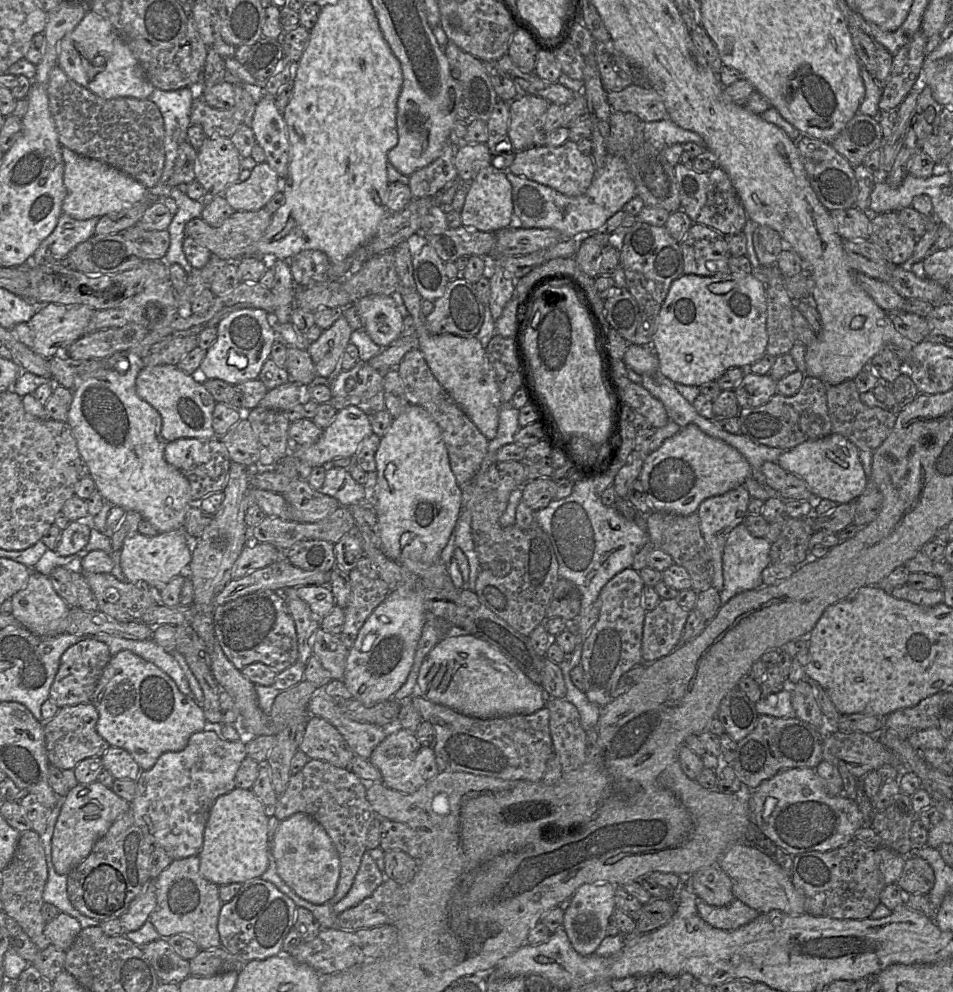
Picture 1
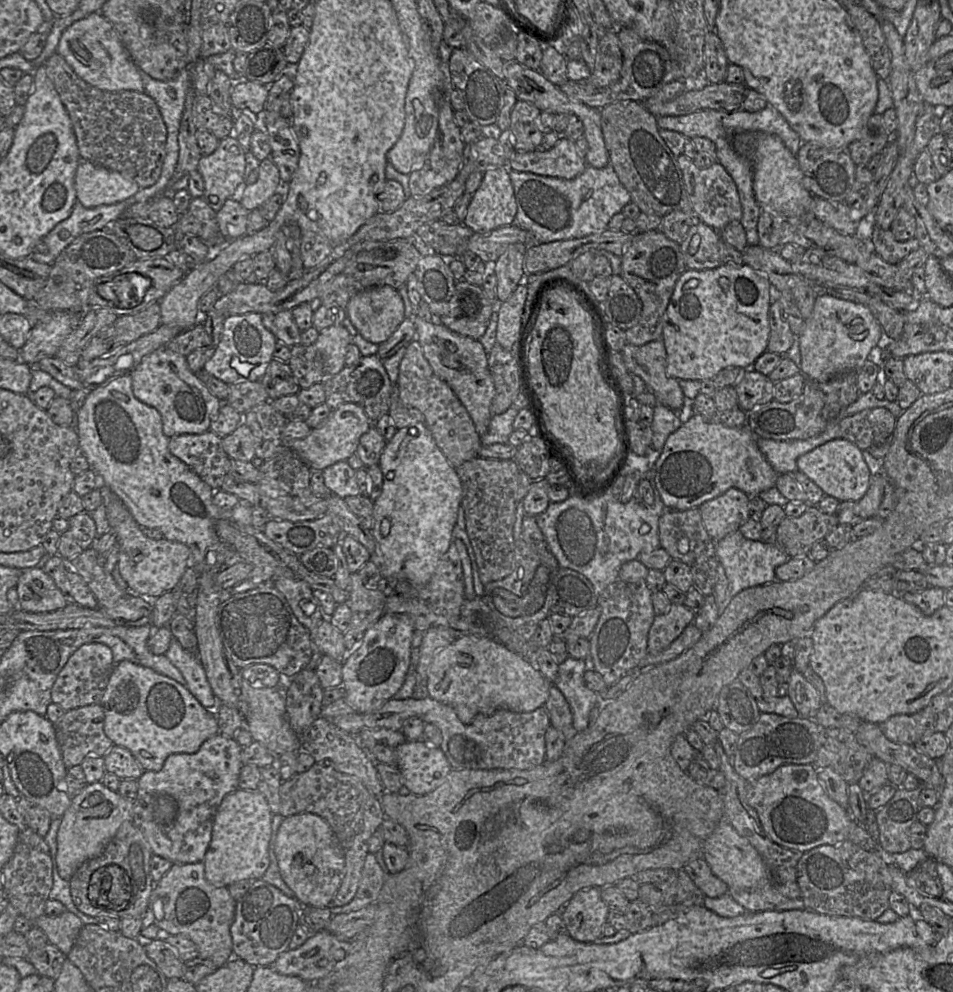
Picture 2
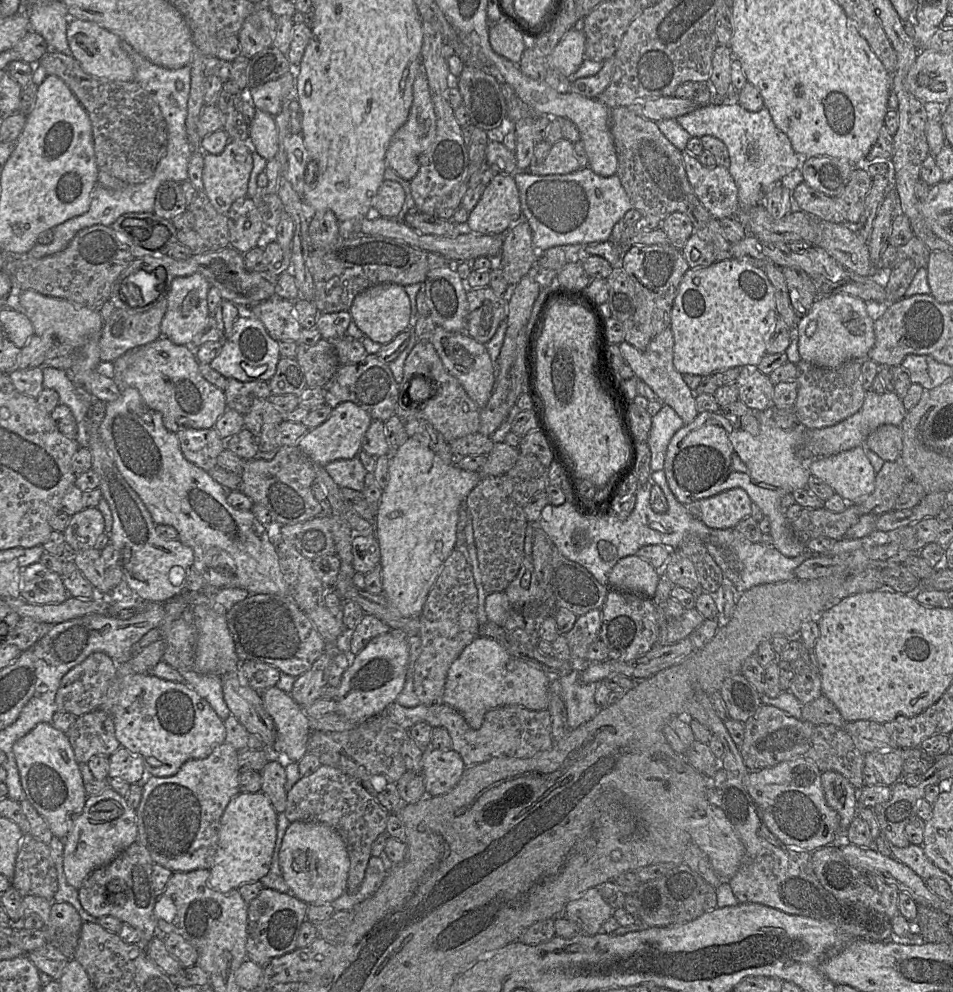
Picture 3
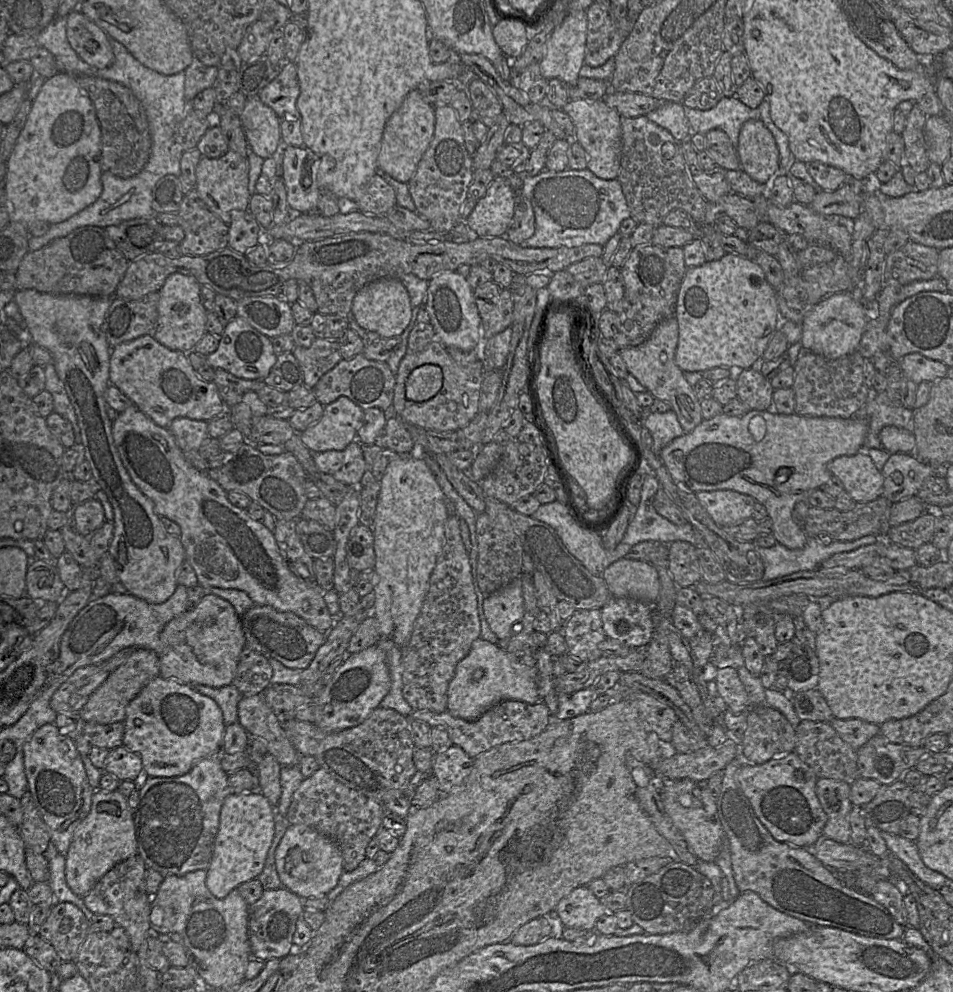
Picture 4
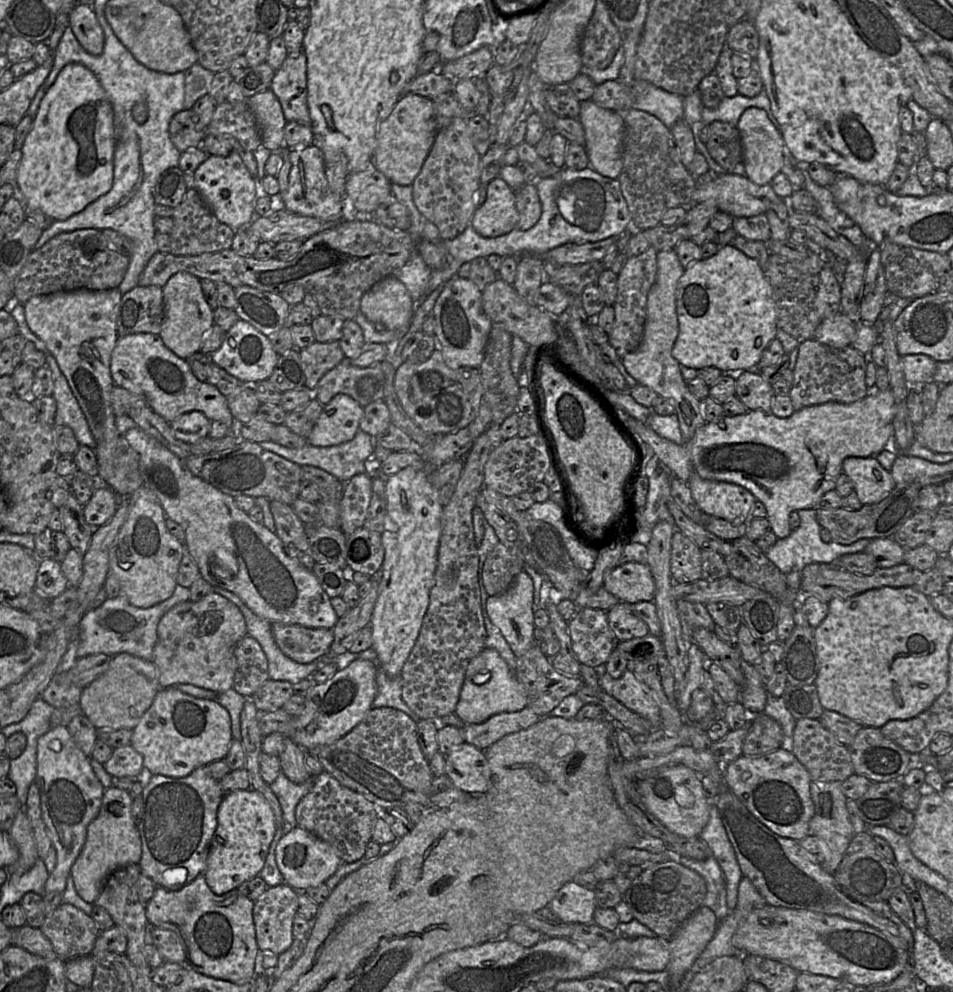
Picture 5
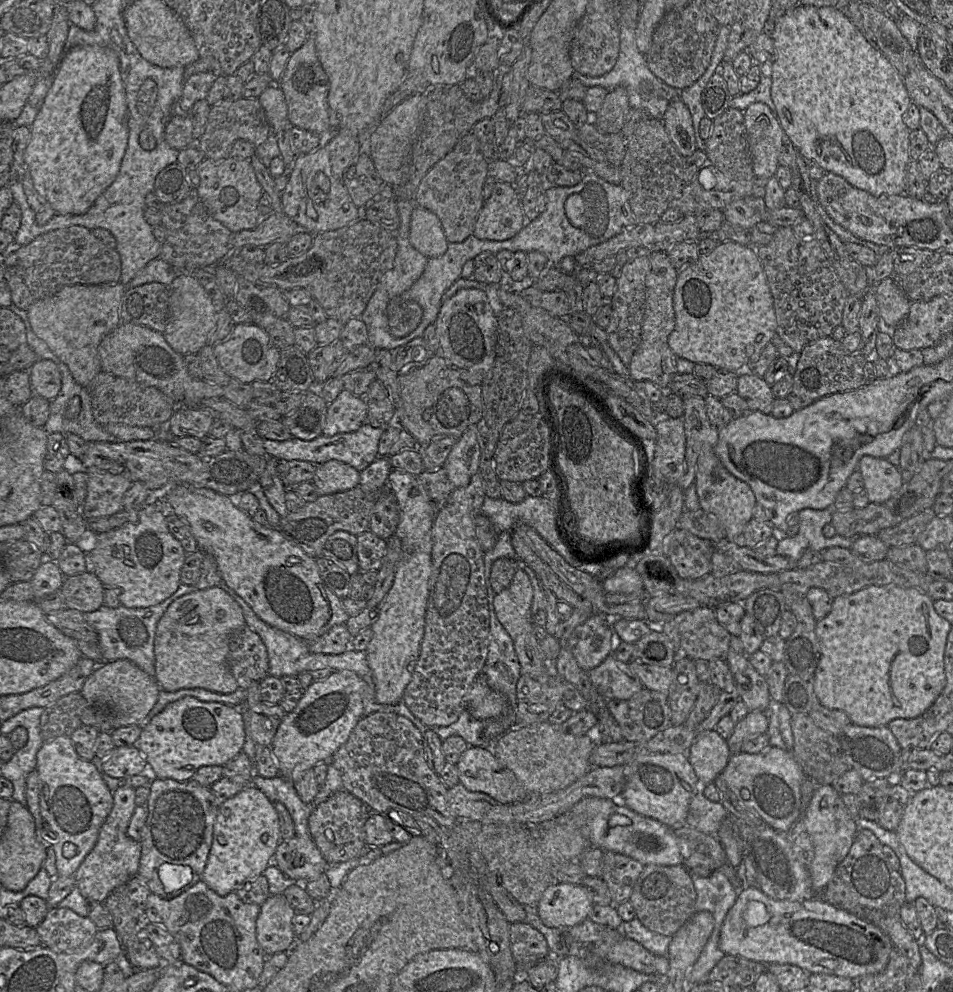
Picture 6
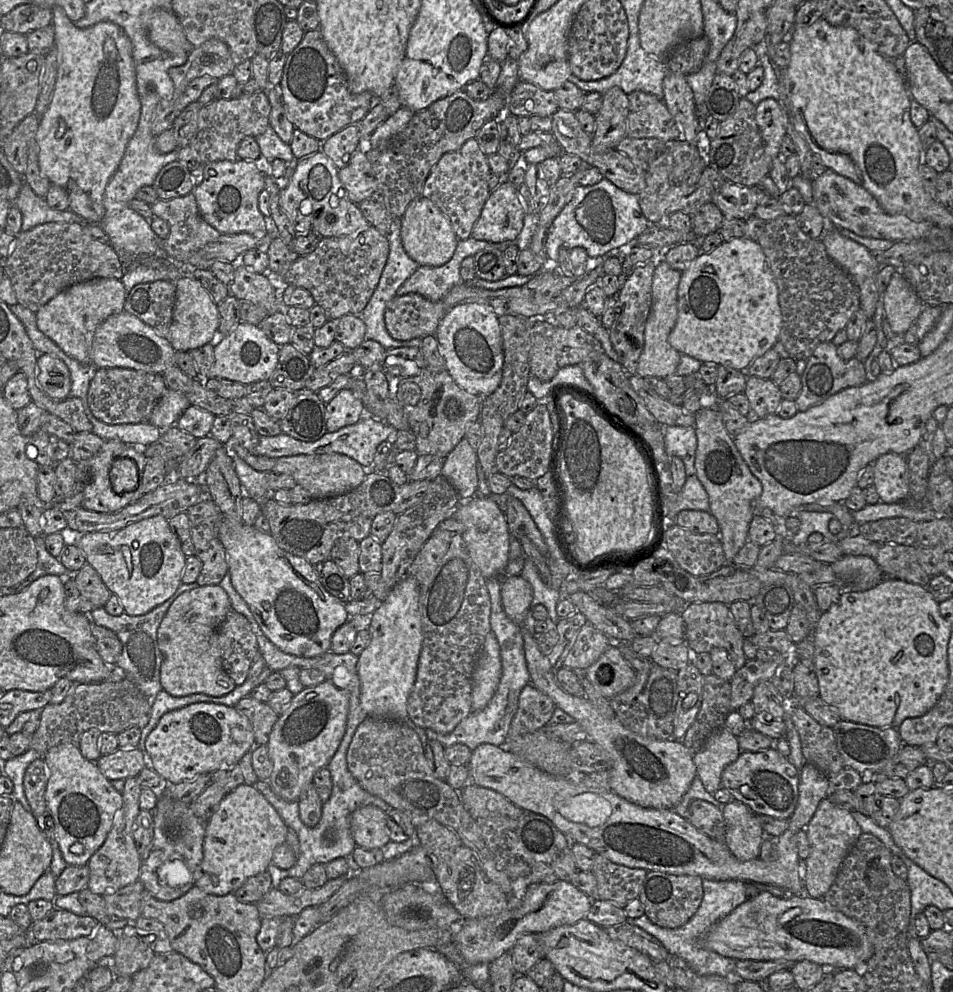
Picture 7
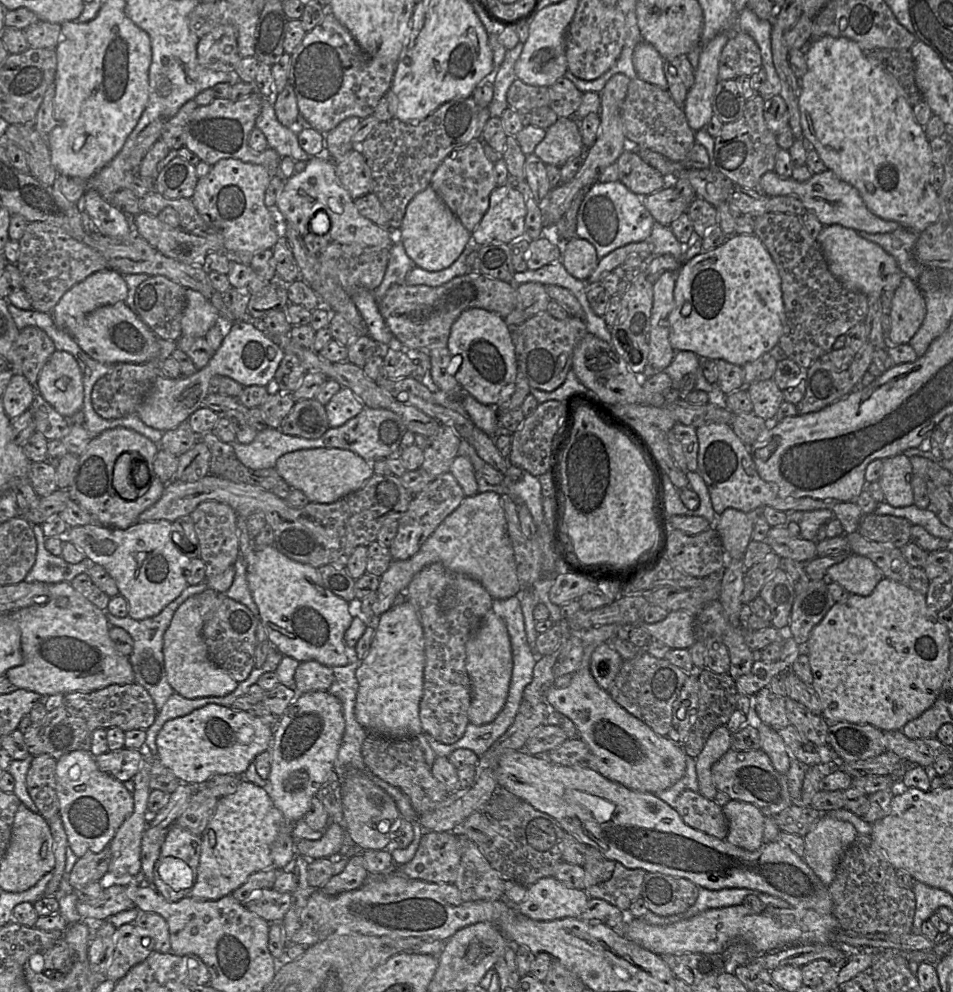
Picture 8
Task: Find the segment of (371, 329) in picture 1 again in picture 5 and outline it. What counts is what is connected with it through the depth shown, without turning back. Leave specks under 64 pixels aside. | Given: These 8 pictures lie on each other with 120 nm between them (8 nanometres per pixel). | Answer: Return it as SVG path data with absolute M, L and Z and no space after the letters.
M388 276L364 293L360 312L373 324L404 332L413 317L413 301L405 285L397 277Z

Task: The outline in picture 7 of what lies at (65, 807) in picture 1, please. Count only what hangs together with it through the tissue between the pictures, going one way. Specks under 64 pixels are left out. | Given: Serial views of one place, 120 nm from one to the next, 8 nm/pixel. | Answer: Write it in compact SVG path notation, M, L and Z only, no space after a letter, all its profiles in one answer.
M138 776L125 780L125 787L122 792L123 806L105 842L87 863L90 872L87 888L95 894L101 896L112 894L139 880L143 860L141 860L136 849L133 830L136 819L141 811L139 807L141 790L142 787L139 783Z

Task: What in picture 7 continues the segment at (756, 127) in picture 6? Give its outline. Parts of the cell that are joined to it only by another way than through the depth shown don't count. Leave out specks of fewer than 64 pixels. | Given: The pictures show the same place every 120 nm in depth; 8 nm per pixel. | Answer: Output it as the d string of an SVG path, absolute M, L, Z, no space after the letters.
M766 98L756 105L756 122L771 158L780 156L780 146L787 133L789 114L774 98Z

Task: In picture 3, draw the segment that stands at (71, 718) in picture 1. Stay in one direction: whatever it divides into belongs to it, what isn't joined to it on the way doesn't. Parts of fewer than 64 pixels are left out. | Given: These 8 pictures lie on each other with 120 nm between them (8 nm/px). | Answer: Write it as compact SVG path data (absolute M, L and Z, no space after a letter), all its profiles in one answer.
M96 709L77 717L76 721L66 732L66 735L78 764L87 763L95 755L109 757L121 746L115 736L115 726L111 714L101 709Z

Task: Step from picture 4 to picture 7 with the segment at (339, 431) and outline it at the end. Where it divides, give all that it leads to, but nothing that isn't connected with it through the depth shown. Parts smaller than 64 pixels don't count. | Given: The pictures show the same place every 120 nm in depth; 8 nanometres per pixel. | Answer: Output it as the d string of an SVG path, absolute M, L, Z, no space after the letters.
M350 389L340 390L326 404L327 432L336 432L342 427L357 423L365 415L360 398Z

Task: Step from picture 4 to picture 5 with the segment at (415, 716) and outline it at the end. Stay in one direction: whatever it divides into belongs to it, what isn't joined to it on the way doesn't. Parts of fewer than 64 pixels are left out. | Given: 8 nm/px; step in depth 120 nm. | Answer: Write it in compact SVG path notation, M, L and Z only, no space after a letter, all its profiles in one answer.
M526 706L517 712L502 712L491 716L481 724L465 724L455 714L438 720L436 725L453 726L462 730L465 743L485 751L501 738L527 729L541 720L531 708Z

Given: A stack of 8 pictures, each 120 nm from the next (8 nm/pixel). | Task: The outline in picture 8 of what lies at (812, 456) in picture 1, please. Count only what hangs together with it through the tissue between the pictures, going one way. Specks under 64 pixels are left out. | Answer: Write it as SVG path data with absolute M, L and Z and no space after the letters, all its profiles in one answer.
M901 453L883 460L882 473L878 483L885 501L893 507L914 504L911 478L914 475L910 458Z

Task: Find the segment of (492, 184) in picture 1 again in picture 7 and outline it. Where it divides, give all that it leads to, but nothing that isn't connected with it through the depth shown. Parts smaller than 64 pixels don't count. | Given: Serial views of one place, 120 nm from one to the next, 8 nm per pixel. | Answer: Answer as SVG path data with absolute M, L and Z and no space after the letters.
M507 181L491 191L471 237L489 242L515 240L523 229L524 211L517 189Z

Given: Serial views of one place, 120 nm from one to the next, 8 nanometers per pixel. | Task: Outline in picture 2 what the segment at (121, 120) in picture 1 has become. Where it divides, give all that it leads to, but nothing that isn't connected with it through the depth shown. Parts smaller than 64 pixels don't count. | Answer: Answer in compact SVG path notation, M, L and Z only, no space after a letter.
M58 53L53 54L45 62L45 66L69 114L81 159L115 170L133 179L142 188L154 185L162 172L167 140L167 128L154 99L145 92L132 90L110 92L92 86L81 79Z

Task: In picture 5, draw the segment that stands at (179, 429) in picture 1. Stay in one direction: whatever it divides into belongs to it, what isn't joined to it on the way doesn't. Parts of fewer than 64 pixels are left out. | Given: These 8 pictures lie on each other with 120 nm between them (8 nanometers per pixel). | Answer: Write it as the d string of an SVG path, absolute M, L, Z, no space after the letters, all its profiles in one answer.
M136 333L118 337L111 354L110 373L114 385L143 396L147 405L168 423L182 414L199 411L211 421L225 422L231 434L238 435L238 422L229 409L227 397L214 385L199 381L186 359L169 350L159 334Z

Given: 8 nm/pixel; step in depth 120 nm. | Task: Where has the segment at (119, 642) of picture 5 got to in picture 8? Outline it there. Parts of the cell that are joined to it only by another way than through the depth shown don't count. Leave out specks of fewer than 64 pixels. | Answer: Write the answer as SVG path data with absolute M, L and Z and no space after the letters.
M201 582L194 586L188 585L182 593L169 603L158 615L144 620L135 620L129 616L119 618L107 613L107 620L111 627L122 628L132 637L133 650L129 655L129 662L134 672L135 683L144 687L144 689L150 694L154 701L157 713L161 710L170 696L175 693L167 680L165 671L163 653L164 633L169 627L178 607L190 596L202 593L207 588L208 586L206 582Z

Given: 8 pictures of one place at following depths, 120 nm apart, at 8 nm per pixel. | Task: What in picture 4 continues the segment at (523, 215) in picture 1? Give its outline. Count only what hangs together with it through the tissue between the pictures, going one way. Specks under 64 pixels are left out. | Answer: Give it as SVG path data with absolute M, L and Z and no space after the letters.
M588 168L564 171L543 170L523 179L521 193L529 199L535 214L535 232L520 243L524 248L604 246L631 213L619 180L597 177Z

